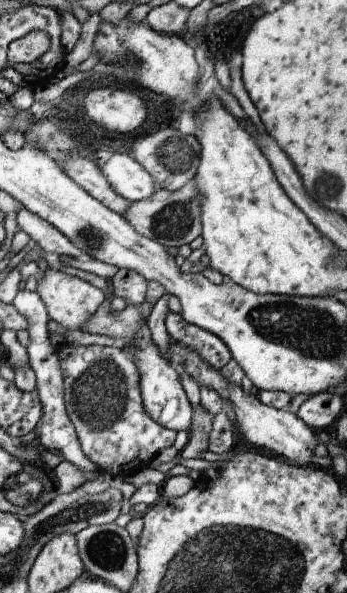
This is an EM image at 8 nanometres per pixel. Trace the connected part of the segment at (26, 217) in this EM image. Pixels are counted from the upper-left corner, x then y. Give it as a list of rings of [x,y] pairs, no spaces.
[[[24,209],[16,214],[17,225],[24,230],[37,246],[44,251],[56,251],[58,255],[80,260],[91,259],[84,255],[83,251],[76,247],[63,233],[60,233],[53,225],[40,219],[37,215]]]

